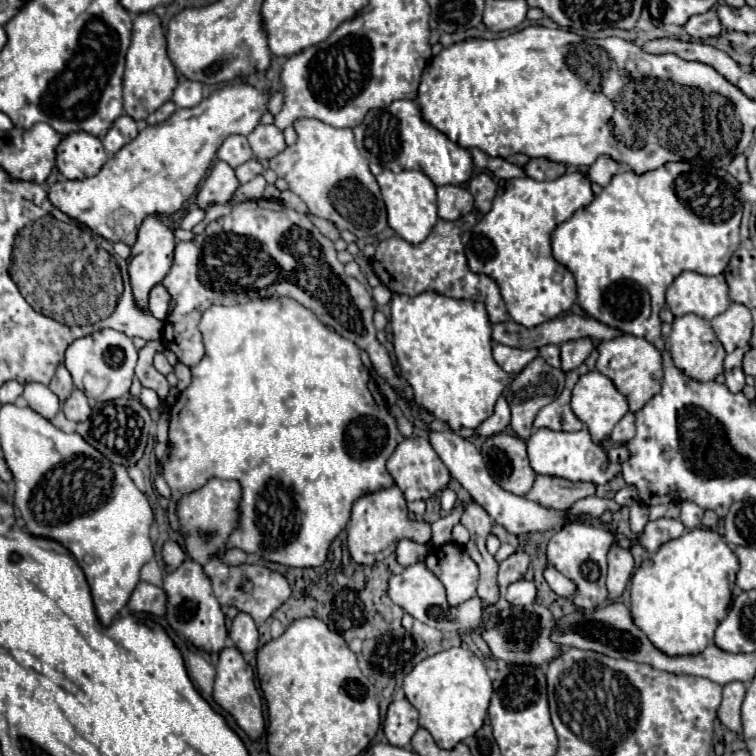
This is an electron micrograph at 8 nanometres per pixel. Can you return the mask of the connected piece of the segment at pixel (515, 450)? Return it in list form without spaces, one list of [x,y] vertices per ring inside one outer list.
[[[500,432],[500,434],[488,436],[480,452],[490,476],[504,490],[516,496],[524,496],[532,488],[538,474],[532,470],[528,462],[524,440],[520,440],[518,436]]]

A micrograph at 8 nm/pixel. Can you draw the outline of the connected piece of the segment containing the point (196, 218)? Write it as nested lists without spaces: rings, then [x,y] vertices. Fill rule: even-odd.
[[[194,208],[194,210],[190,210],[190,212],[186,214],[186,218],[182,220],[182,224],[180,224],[180,226],[182,226],[182,228],[190,228],[190,230],[192,230],[198,222],[202,222],[202,218],[204,218],[204,216],[206,216],[206,210],[204,210],[204,208]]]

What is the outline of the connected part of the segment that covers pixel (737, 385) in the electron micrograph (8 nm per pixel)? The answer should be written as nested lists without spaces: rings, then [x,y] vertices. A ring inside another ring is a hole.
[[[732,368],[726,372],[726,386],[730,392],[740,392],[744,388],[744,372],[742,368]]]

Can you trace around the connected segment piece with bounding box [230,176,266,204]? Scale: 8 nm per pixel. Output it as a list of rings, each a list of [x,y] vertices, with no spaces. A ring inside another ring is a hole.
[[[256,176],[254,180],[250,180],[250,182],[246,182],[246,184],[240,184],[238,190],[234,192],[234,196],[232,196],[230,202],[238,204],[238,202],[244,202],[244,200],[260,198],[262,192],[264,192],[264,188],[266,188],[266,180],[264,180],[264,176]]]

